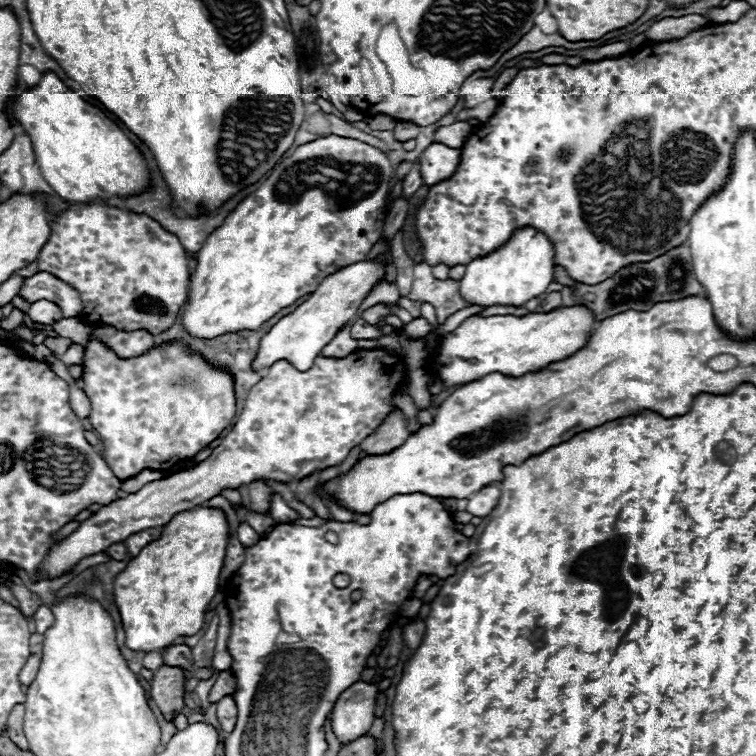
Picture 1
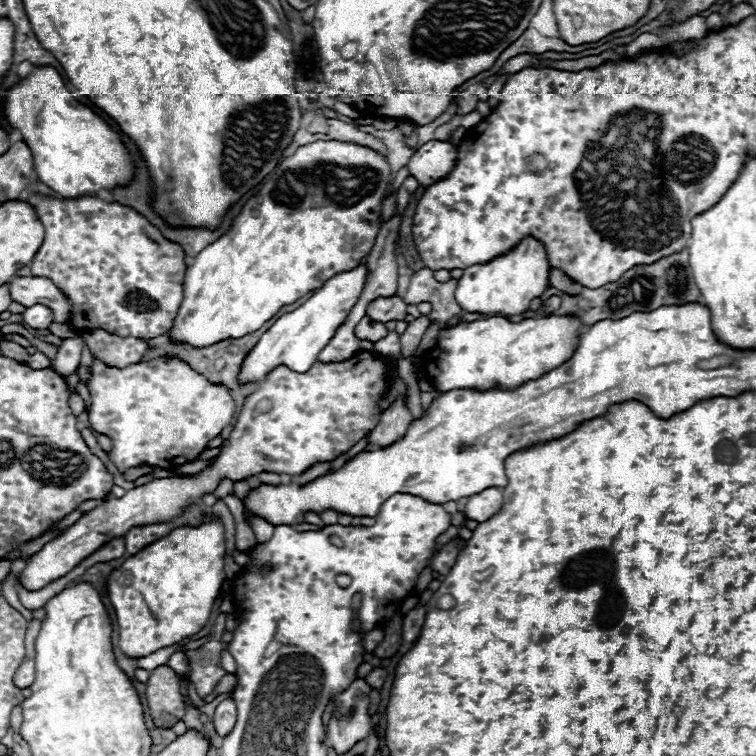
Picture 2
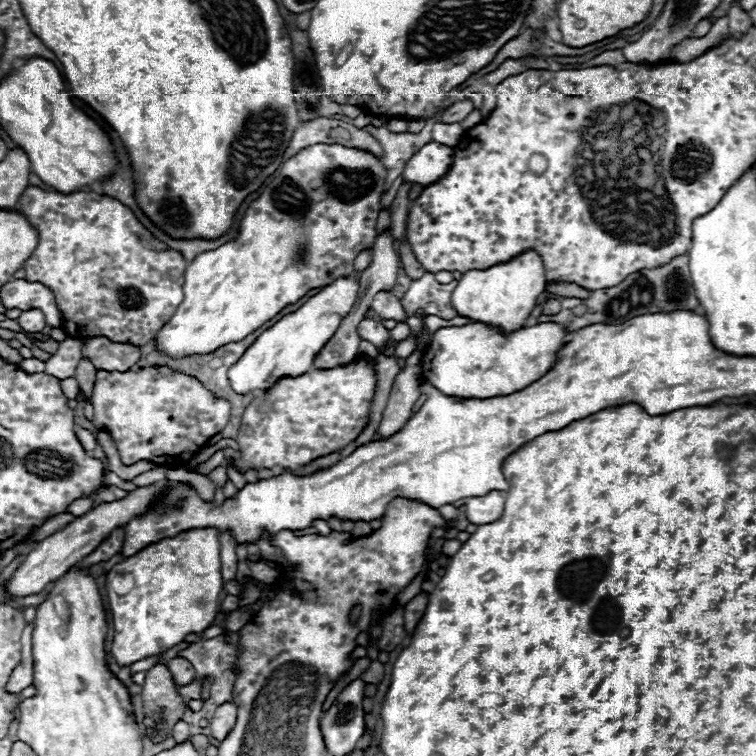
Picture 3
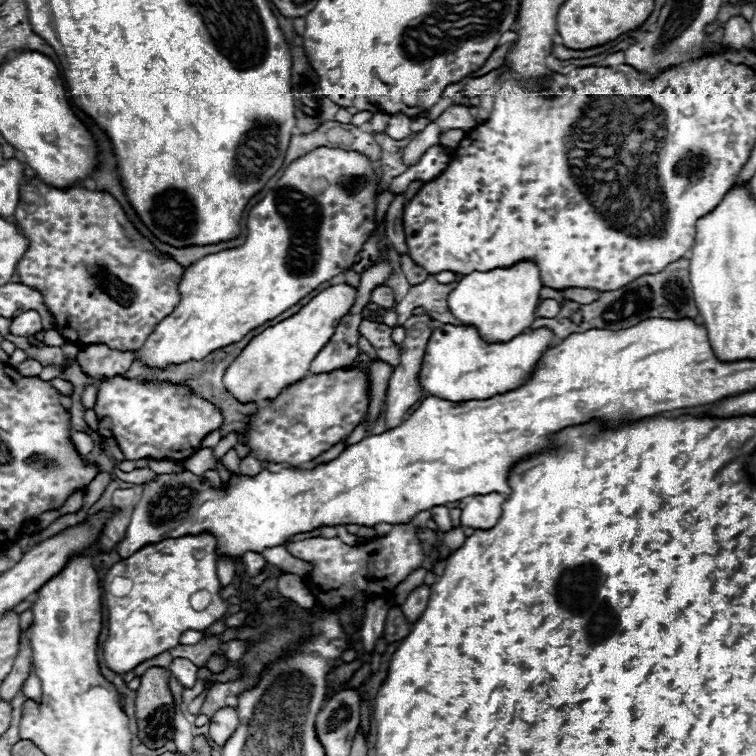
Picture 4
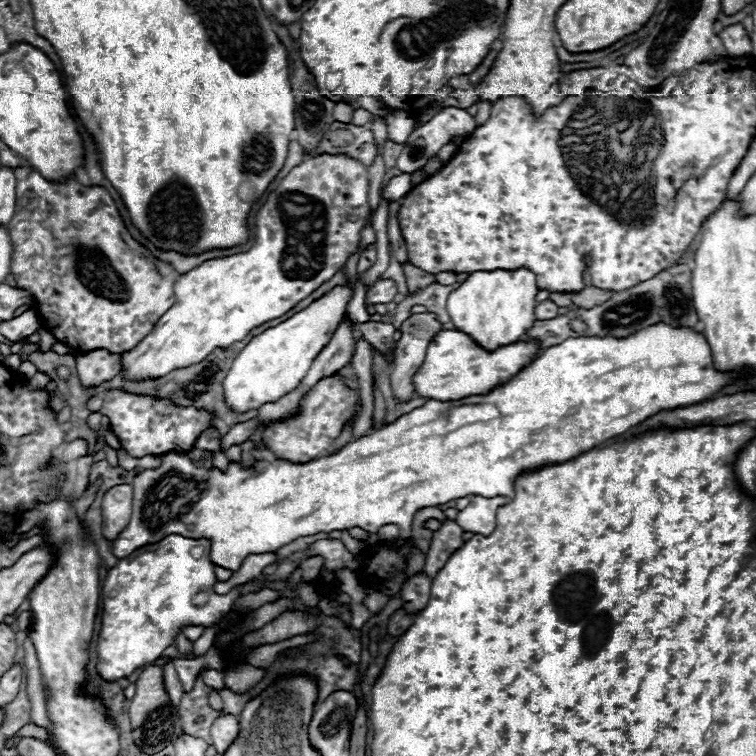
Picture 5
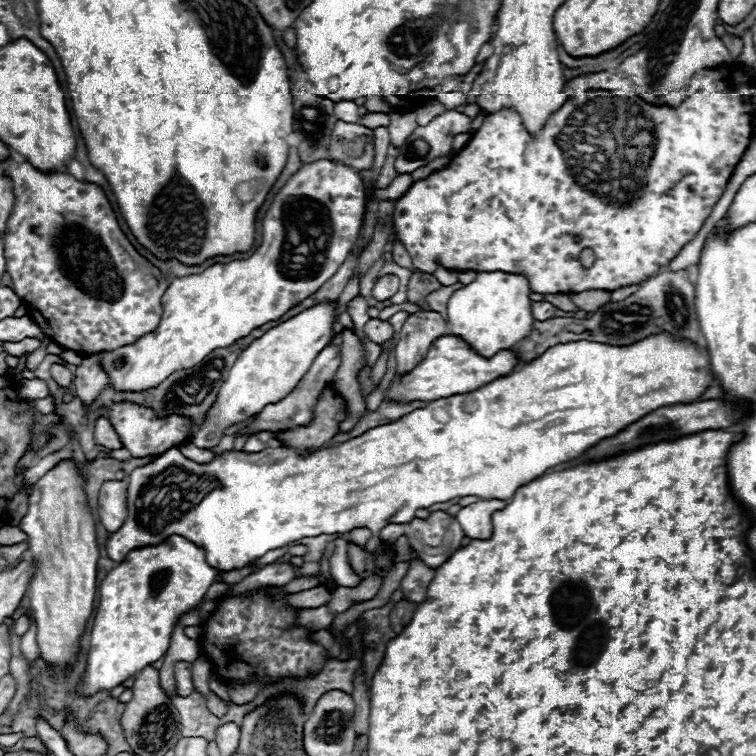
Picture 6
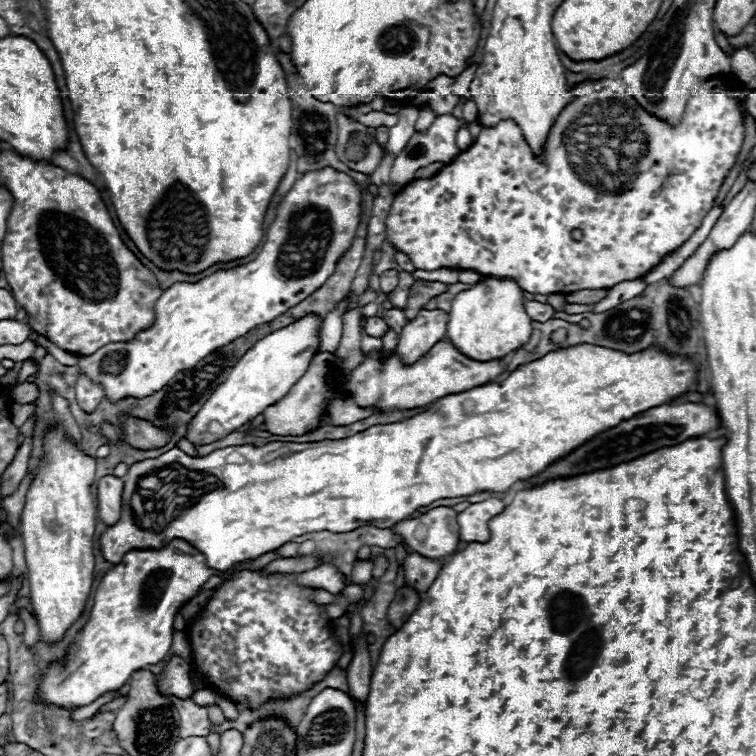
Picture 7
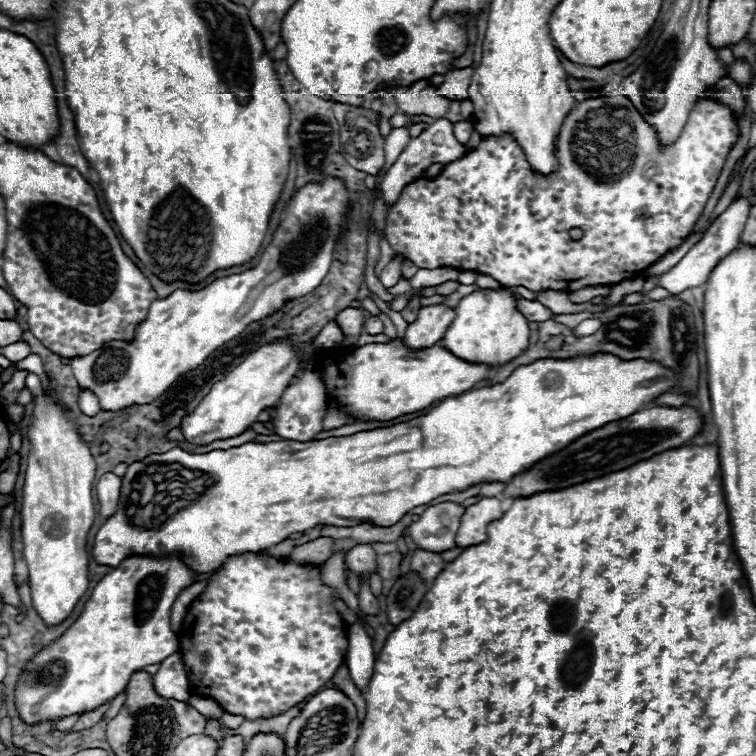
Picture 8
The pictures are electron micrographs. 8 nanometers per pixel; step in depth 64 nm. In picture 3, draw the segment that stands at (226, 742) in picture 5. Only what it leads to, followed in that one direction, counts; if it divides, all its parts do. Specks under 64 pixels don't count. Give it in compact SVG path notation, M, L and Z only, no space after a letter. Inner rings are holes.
M226 702L226 704L216 708L216 712L214 712L212 720L210 720L210 734L218 742L222 742L232 732L234 724L236 724L236 706Z

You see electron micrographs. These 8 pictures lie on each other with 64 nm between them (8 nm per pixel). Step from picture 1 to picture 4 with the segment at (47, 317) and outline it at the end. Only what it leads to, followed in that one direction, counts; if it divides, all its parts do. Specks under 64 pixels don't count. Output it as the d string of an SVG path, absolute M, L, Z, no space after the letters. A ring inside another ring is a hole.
M26 310L20 316L12 318L10 334L14 336L32 336L42 330L42 318L36 310Z

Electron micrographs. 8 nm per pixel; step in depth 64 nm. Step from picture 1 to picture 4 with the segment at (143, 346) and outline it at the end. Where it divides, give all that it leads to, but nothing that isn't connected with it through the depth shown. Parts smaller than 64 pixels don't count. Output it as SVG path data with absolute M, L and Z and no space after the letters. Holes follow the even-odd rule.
M84 346L78 352L76 358L78 366L82 372L90 378L112 378L116 374L124 374L132 362L134 362L134 352L120 352L120 350L110 350L108 346Z

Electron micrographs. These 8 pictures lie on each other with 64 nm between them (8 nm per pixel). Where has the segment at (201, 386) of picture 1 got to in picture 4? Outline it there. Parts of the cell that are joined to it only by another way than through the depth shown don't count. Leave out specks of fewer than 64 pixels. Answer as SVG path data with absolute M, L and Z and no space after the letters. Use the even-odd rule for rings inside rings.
M116 376L102 378L100 382L94 412L98 418L110 418L112 436L126 460L186 460L200 448L202 438L208 432L218 430L222 424L220 410L210 402L192 396L186 388L170 384L144 384Z

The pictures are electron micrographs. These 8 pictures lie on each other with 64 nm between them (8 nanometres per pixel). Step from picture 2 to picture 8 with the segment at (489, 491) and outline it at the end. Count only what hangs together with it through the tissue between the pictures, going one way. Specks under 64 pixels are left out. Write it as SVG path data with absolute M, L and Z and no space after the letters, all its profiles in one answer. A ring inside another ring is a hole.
M484 498L476 504L472 504L466 514L462 516L462 526L456 534L456 546L458 548L468 548L468 546L476 546L488 540L486 534L486 526L492 520L502 518L504 510L498 498Z

